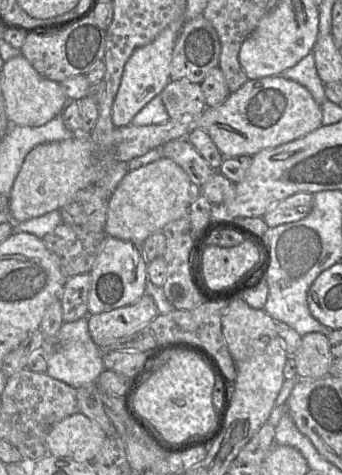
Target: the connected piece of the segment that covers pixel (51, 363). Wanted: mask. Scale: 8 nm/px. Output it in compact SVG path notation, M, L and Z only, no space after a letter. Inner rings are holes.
M89 315L74 322L64 322L55 337L45 338L42 352L47 361L46 374L78 389L84 385L96 383L100 374L105 371L103 352L93 342L88 330Z

